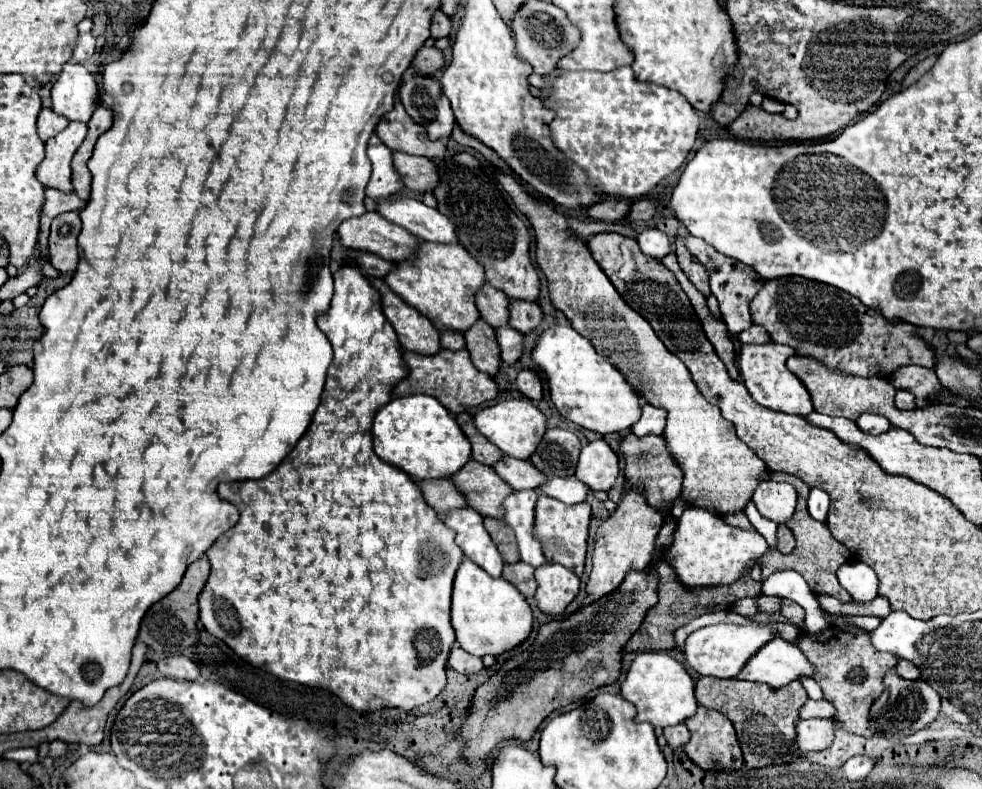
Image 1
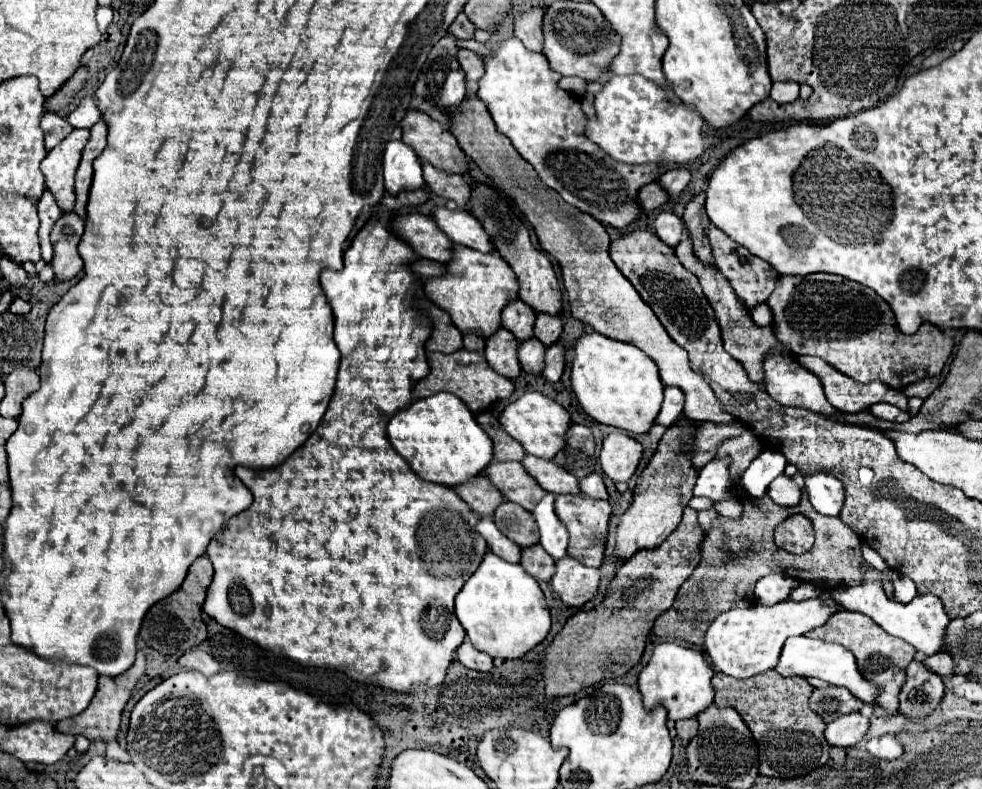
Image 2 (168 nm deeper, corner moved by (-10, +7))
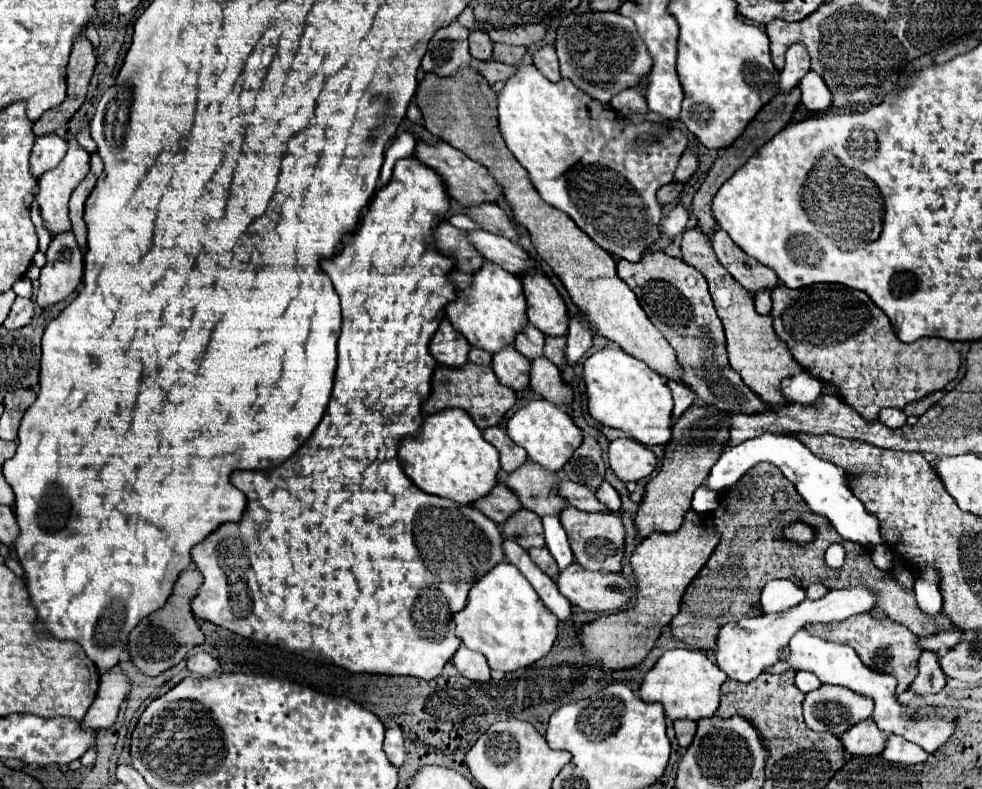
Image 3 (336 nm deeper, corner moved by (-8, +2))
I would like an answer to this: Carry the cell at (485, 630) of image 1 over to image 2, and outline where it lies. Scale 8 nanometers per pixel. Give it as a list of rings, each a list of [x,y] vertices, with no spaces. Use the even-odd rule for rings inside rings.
[[[486,553],[476,573],[456,595],[456,617],[468,641],[490,657],[518,659],[542,643],[550,631],[550,611],[538,581],[520,565],[512,565],[494,553]]]

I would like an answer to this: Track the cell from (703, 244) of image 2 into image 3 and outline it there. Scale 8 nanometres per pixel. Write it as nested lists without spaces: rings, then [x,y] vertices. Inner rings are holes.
[[[798,88],[792,90],[790,94],[776,94],[774,100],[768,102],[768,104],[756,114],[756,118],[746,126],[744,134],[742,134],[732,146],[728,146],[728,148],[724,150],[724,154],[712,164],[712,168],[710,168],[708,174],[706,174],[706,180],[702,182],[700,190],[694,194],[694,200],[692,200],[692,206],[690,206],[690,214],[696,216],[698,228],[700,228],[706,236],[712,236],[714,226],[716,226],[716,222],[714,222],[714,218],[712,218],[712,214],[710,214],[710,202],[712,202],[714,194],[718,192],[718,188],[720,188],[762,144],[766,144],[774,134],[778,134],[778,132],[786,126],[786,122],[792,118],[792,112],[796,110],[798,104],[800,104],[800,90],[798,90]]]

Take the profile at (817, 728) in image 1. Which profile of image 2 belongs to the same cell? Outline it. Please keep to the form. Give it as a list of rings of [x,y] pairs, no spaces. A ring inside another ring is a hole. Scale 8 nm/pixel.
[[[862,713],[844,715],[842,719],[828,723],[826,727],[826,741],[832,747],[854,747],[860,743],[870,727],[870,719]]]

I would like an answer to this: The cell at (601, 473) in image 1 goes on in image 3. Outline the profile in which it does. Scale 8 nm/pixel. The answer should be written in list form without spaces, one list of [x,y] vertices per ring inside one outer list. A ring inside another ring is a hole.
[[[616,438],[608,446],[608,462],[622,482],[646,478],[656,468],[656,456],[644,444],[632,438]]]

